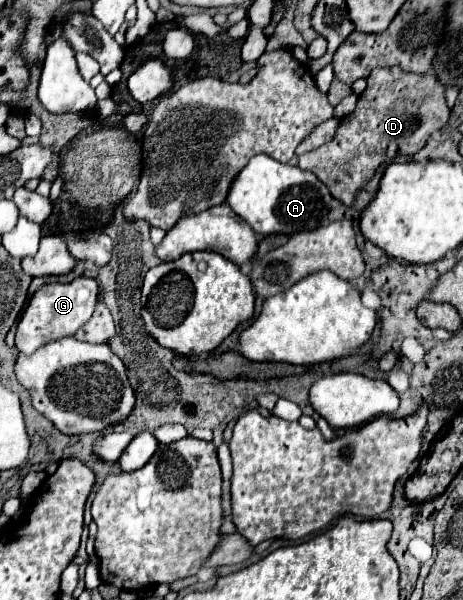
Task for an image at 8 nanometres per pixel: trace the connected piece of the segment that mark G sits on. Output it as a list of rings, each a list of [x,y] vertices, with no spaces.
[[[76,278],[70,284],[46,284],[36,290],[36,294],[30,298],[18,328],[16,328],[16,348],[24,354],[36,352],[40,346],[72,336],[78,326],[86,324],[94,312],[98,296],[98,282],[92,278]]]

